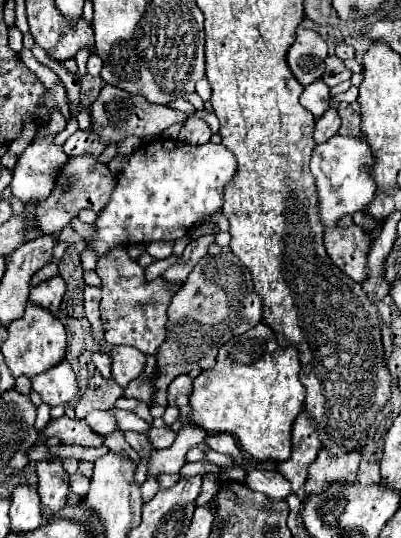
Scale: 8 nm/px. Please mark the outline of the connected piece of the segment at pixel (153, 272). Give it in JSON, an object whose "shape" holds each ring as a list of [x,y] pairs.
{"shape":[[[171,255],[171,258],[165,258],[165,260],[157,260],[157,262],[153,262],[151,266],[147,266],[145,268],[145,278],[147,278],[147,282],[151,282],[151,280],[155,280],[155,278],[159,278],[171,264],[175,264],[177,262],[177,256]]]}

